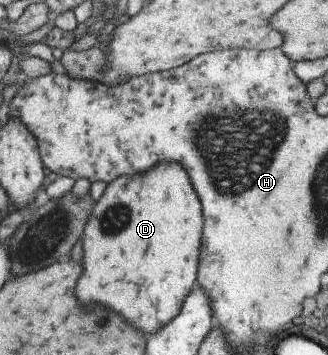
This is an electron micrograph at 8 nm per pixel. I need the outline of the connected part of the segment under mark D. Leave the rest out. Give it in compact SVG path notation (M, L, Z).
M163 161L147 173L119 177L107 185L103 197L95 205L93 219L87 225L83 247L85 277L81 277L81 285L77 285L77 295L85 303L105 303L119 313L125 313L133 325L153 335L179 313L183 299L193 289L199 261L201 225L199 199L179 163Z

